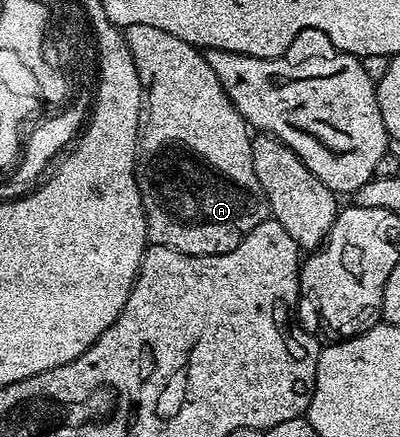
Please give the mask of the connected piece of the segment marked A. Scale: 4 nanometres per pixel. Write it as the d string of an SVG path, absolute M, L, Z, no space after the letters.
M130 25L123 28L124 40L130 49L130 57L134 57L134 67L138 69L140 86L146 92L146 122L142 127L142 134L138 140L138 154L136 156L136 180L140 186L140 196L144 212L148 218L148 237L155 246L174 249L178 253L187 255L221 255L230 253L232 247L237 247L241 239L254 229L254 225L262 225L270 217L268 198L264 186L258 181L258 173L254 173L254 157L252 156L252 137L248 122L238 113L238 109L230 101L226 89L222 89L222 81L214 74L214 69L206 61L204 51L182 41L162 29L154 29L154 25Z

